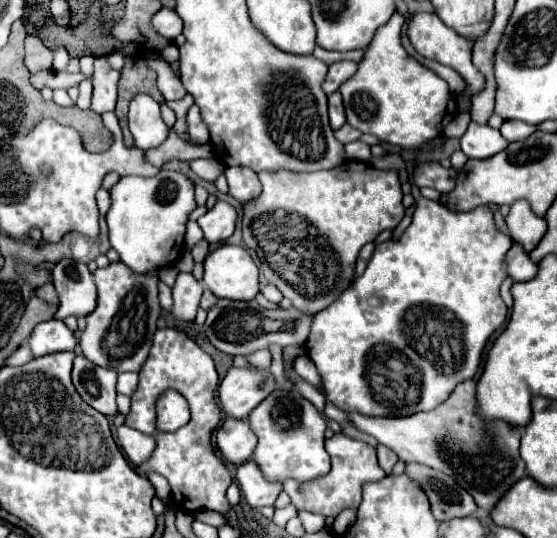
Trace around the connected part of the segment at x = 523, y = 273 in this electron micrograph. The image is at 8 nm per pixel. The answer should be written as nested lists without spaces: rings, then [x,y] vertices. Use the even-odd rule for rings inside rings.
[[[518,242],[512,244],[506,262],[508,262],[508,276],[514,278],[516,282],[532,280],[536,276],[536,272],[538,272],[538,264],[530,260],[526,250]]]

